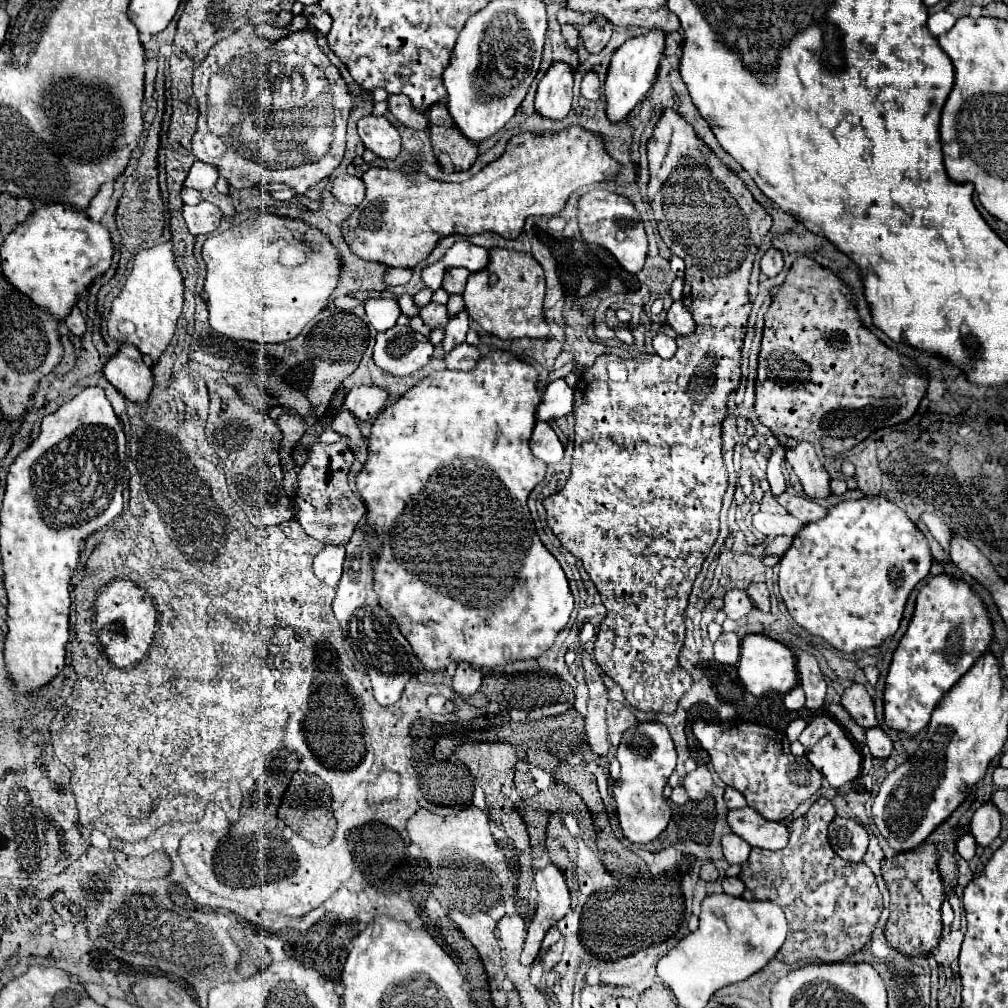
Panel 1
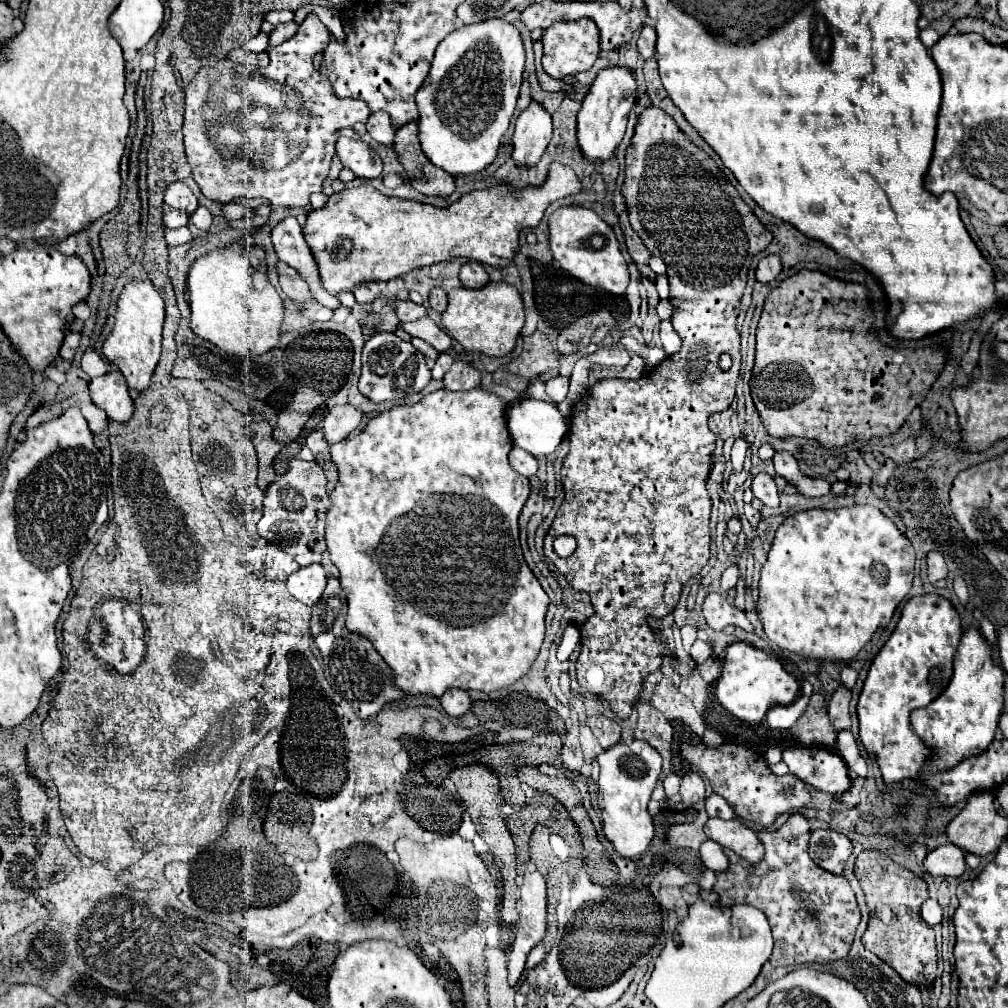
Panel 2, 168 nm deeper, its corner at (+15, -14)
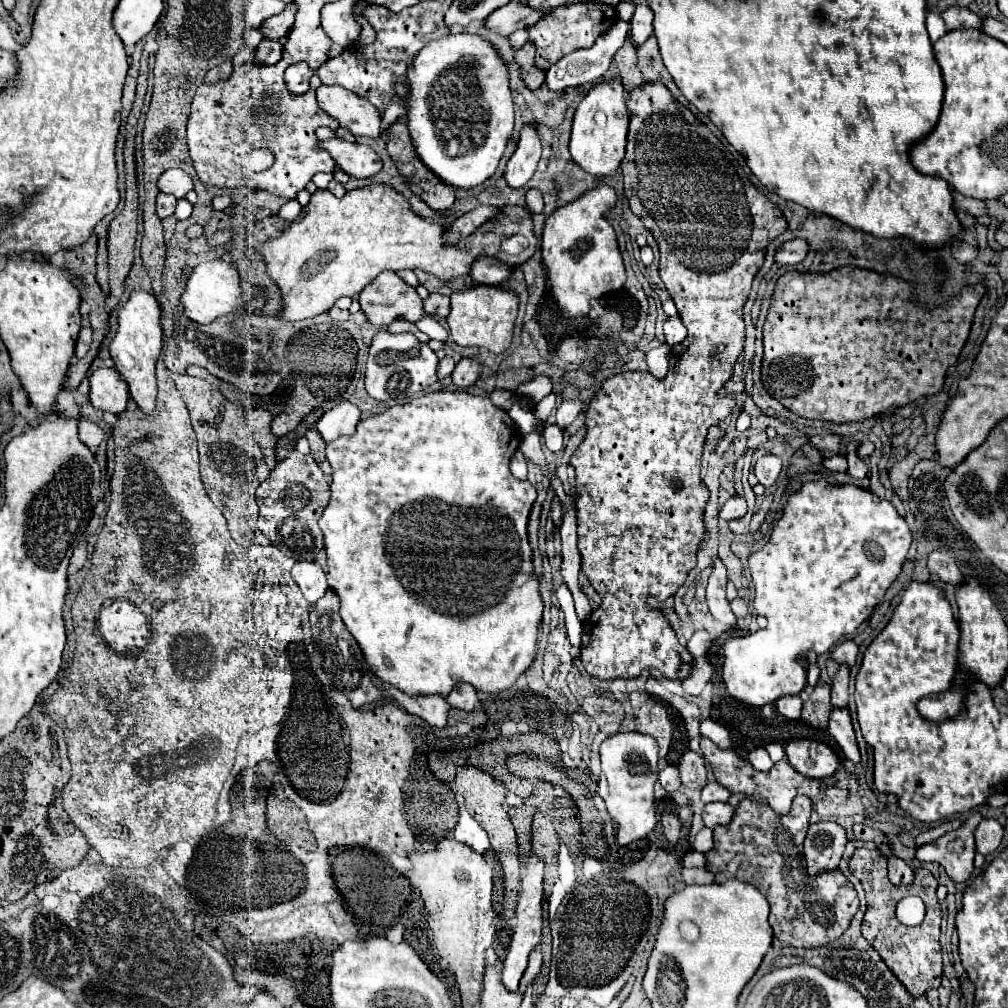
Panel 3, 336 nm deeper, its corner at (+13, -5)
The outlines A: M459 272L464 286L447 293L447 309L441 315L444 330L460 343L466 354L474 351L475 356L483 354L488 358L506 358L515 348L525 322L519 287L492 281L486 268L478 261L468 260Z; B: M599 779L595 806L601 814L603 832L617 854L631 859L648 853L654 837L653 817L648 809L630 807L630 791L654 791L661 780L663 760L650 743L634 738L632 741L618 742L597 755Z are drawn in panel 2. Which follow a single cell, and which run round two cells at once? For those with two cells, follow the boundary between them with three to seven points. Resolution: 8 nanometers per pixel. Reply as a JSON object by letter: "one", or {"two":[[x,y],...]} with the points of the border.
{"A":{"two":[[490,280],[480,288],[463,287]]},"B":"one"}

